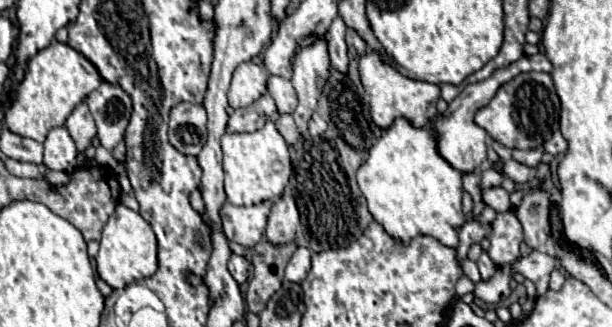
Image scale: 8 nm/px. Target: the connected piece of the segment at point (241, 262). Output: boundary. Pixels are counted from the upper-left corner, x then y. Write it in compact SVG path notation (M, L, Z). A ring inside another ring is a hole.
M232 253L232 255L230 255L228 271L232 273L232 277L236 279L236 283L238 283L238 285L242 285L242 283L248 279L248 267L250 267L250 263L248 263L248 259L246 259L246 257L236 255L236 253Z

